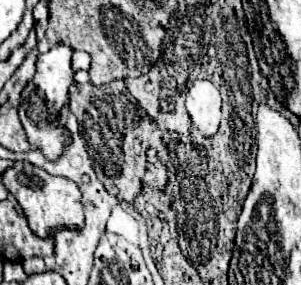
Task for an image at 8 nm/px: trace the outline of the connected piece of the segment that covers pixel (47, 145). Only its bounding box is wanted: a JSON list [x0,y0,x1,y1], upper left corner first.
[18,44,74,160]

